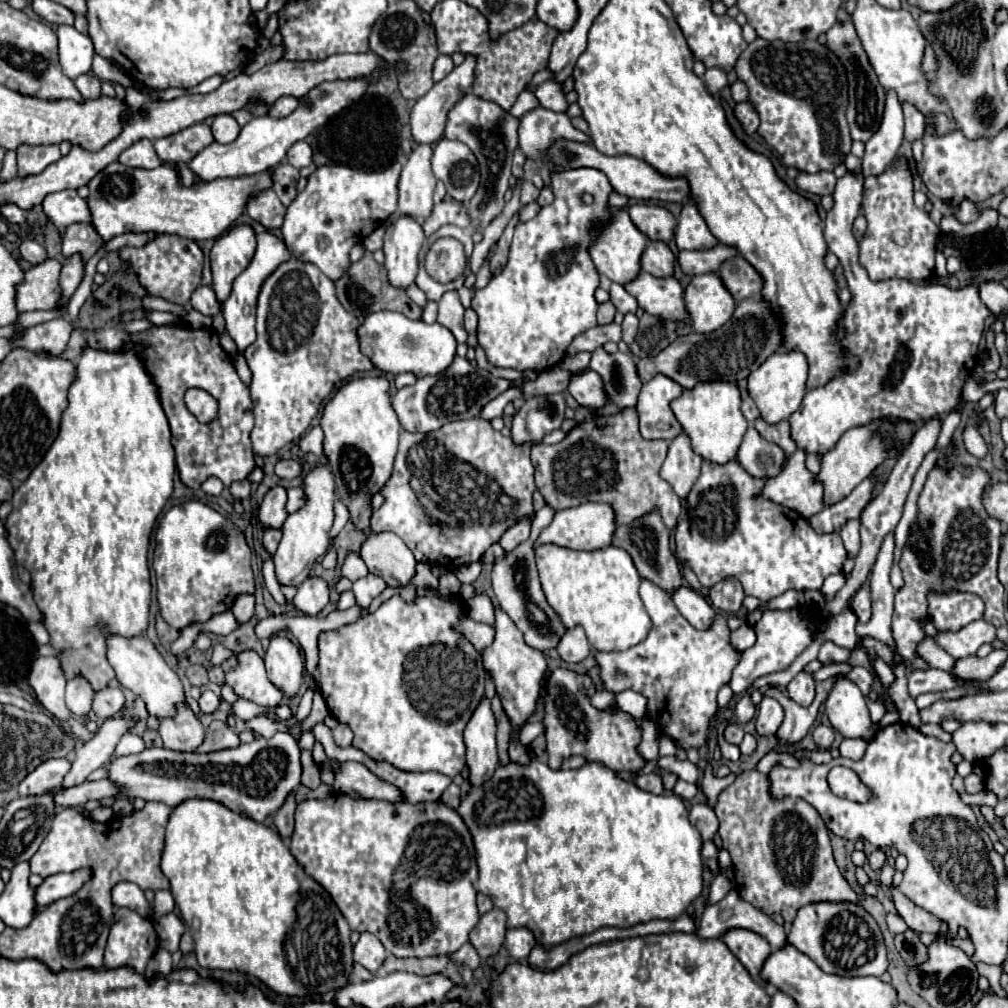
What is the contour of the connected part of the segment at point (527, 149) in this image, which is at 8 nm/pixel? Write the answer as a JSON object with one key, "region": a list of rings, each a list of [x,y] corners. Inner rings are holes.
{"region":[[[535,107],[519,117],[519,147],[527,157],[543,161],[549,155],[549,147],[559,139],[589,143],[589,135],[575,129],[565,113]]]}

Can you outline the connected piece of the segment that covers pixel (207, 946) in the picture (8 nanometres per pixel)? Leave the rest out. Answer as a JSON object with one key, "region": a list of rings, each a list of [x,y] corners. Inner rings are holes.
{"region":[[[185,799],[169,815],[161,871],[169,879],[181,919],[193,935],[201,967],[237,969],[257,977],[275,993],[291,997],[323,997],[347,985],[353,965],[349,923],[267,825],[233,813],[213,799]]]}

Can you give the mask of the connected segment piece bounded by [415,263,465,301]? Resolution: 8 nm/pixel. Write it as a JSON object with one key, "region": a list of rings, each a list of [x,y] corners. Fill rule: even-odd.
{"region":[[[423,263],[419,265],[419,273],[417,273],[417,279],[415,279],[417,287],[419,287],[419,289],[427,295],[427,299],[431,299],[431,301],[439,301],[441,295],[447,293],[447,291],[457,291],[457,289],[463,285],[463,281],[465,281],[465,279],[459,277],[457,281],[451,281],[451,283],[447,283],[447,285],[437,283],[437,281],[433,281],[433,279],[425,273]]]}

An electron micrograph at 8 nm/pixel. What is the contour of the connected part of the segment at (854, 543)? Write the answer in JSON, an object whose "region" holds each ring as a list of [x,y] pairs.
{"region":[[[849,519],[843,527],[841,527],[841,539],[843,539],[843,543],[845,543],[845,549],[847,549],[847,553],[851,555],[851,557],[855,557],[857,555],[857,551],[859,551],[859,545],[861,545],[861,541],[859,541],[859,521],[857,519]]]}

